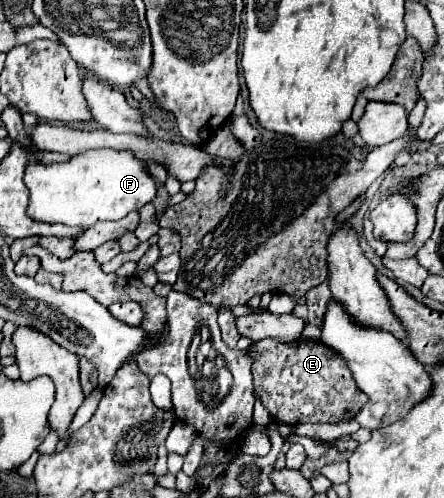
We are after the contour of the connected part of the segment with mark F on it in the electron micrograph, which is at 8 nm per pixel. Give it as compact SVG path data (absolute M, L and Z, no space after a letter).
M89 150L59 164L29 160L23 182L29 188L29 218L47 224L77 226L81 230L87 230L99 220L121 220L131 210L139 210L151 202L157 192L145 166L131 152L115 150Z

